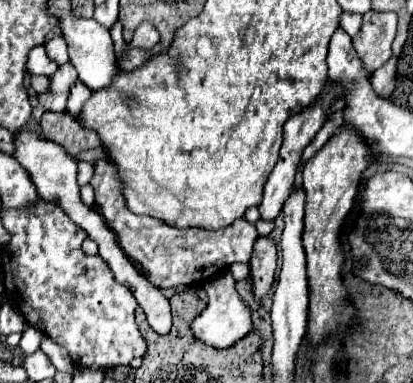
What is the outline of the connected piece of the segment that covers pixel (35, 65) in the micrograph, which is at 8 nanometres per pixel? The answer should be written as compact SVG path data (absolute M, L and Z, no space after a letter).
M38 45L38 47L34 47L34 49L30 51L28 71L30 71L32 75L46 75L46 77L50 77L50 75L56 73L56 69L58 69L58 65L46 55L44 45Z

